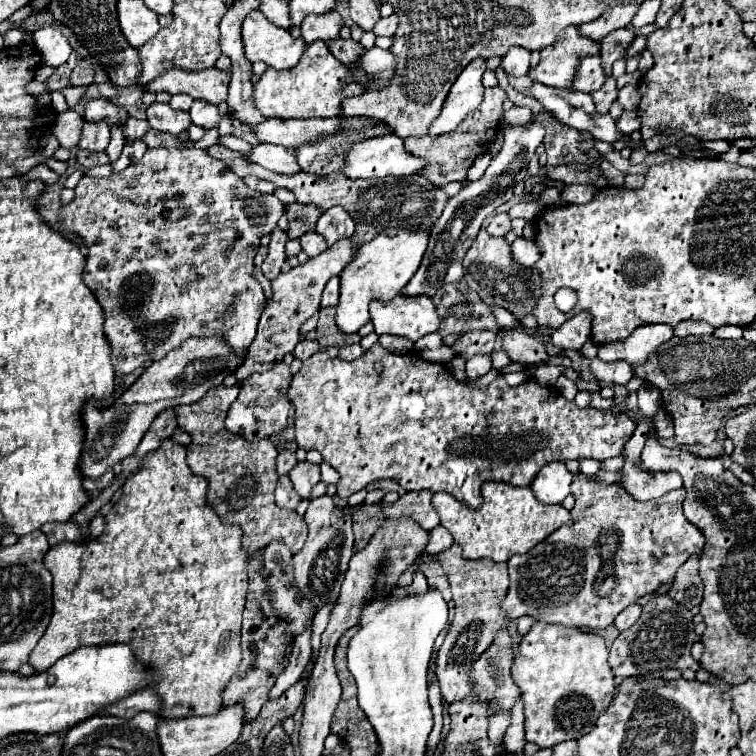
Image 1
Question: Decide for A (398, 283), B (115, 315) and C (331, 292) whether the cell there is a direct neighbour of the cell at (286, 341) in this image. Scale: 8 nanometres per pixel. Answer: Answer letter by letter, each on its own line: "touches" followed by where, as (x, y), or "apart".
A: touches (349, 261)
B: touches (256, 328)
C: touches (323, 288)

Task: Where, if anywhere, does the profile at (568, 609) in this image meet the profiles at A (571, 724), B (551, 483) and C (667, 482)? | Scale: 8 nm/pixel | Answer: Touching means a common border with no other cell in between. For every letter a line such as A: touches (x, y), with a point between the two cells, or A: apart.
A: touches (563, 625)
B: touches (571, 483)
C: touches (649, 499)

